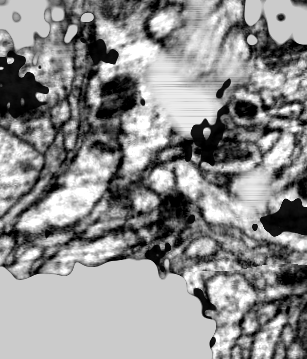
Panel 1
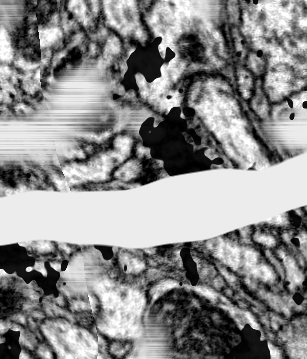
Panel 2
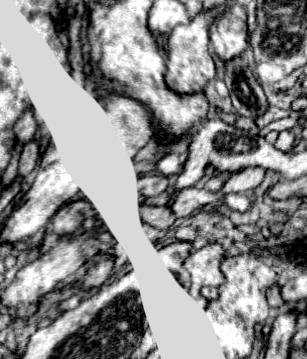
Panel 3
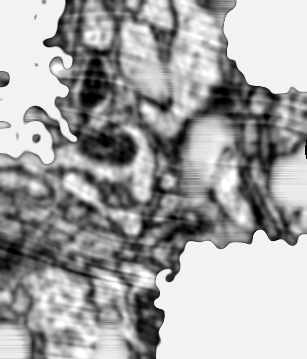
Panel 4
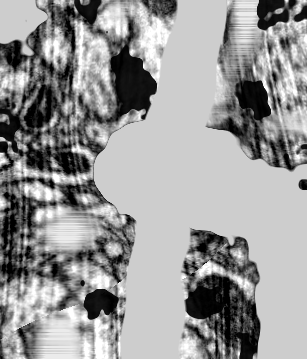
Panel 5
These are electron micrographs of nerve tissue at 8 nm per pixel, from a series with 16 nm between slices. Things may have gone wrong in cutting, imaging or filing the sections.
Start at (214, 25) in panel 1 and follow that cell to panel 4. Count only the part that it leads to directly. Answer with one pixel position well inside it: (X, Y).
(140, 59)

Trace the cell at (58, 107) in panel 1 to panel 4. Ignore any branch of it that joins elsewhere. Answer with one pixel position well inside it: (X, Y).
(260, 101)

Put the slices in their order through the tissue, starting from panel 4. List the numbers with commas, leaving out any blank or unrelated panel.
4, 3, 5, 2, 1

